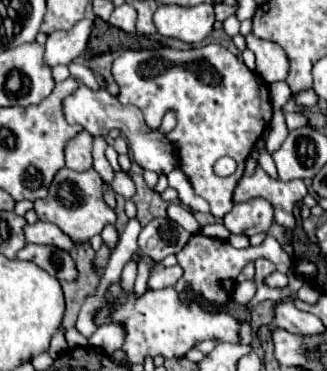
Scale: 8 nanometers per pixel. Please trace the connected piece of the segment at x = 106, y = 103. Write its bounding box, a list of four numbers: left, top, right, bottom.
[64,84,176,174]

